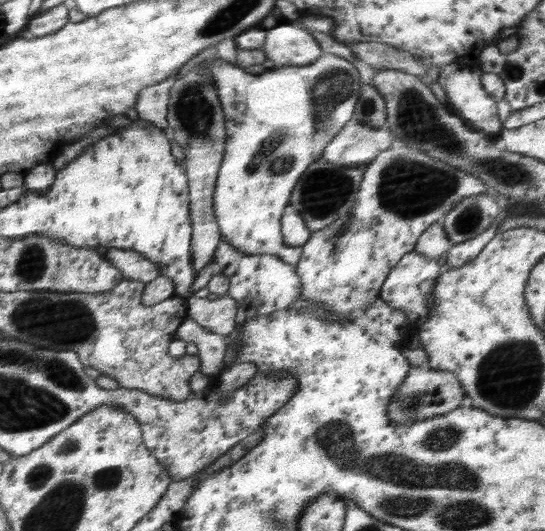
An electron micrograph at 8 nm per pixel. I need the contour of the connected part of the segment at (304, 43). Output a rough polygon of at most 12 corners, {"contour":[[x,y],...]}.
{"contour":[[268,29],[261,49],[276,67],[324,55],[307,30]]}

